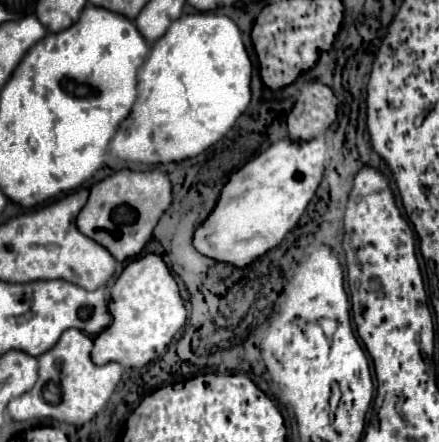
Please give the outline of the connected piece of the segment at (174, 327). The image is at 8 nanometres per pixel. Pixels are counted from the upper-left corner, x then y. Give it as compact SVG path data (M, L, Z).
M154 253L133 260L121 272L111 288L109 312L113 322L95 338L91 358L95 364L119 362L125 368L139 368L161 356L187 320L187 310L177 282L161 256Z

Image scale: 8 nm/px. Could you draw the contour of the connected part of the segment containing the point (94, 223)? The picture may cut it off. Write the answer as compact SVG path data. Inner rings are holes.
M119 170L91 188L91 196L77 218L77 228L85 236L103 244L115 256L115 260L123 262L143 250L159 218L171 206L171 200L171 180L163 172Z

